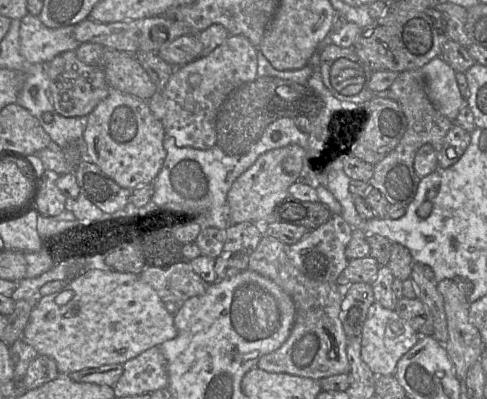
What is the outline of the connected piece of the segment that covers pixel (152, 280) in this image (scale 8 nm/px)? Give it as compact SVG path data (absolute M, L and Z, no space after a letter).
M190 261L168 268L145 263L140 278L156 291L165 308L174 316L186 300L203 295L210 286L193 270Z

